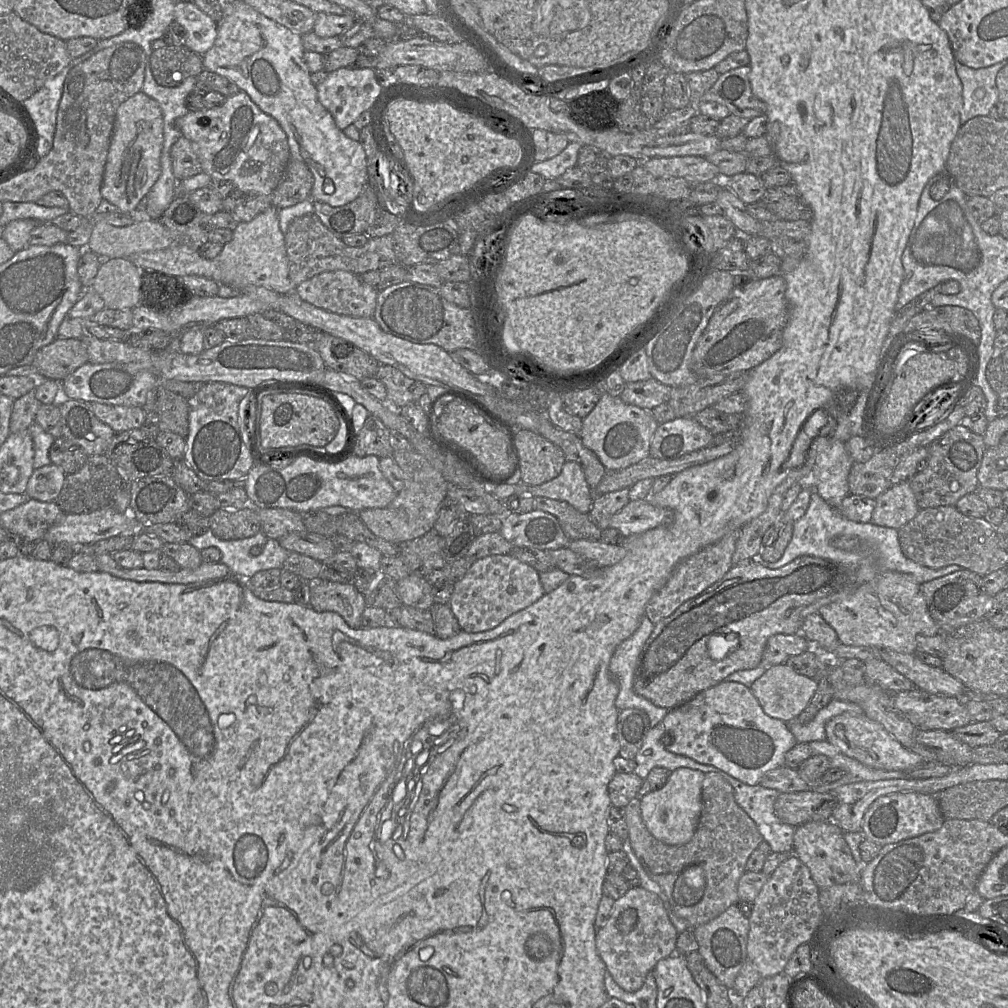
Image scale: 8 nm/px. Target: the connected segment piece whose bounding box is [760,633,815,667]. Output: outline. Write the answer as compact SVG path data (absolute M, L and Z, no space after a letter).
M801 634L773 635L767 641L760 665L769 667L784 664L790 657L802 654L814 646Z

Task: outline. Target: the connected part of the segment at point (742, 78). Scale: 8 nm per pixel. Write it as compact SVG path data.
M746 65L720 74L713 86L703 94L701 102L718 102L725 105L731 114L748 119L766 114L766 103L753 94L749 79L750 71L750 65Z

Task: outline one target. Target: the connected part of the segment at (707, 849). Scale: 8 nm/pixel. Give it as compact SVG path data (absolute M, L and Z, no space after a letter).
M705 773L701 799L702 809L696 831L689 842L679 846L664 844L648 831L641 817L641 798L633 798L623 809L623 819L628 827L628 840L633 852L651 880L664 891L673 913L685 919L690 929L711 921L740 901L737 893L739 879L746 871L749 856L764 840L755 822L736 803L733 787L718 773Z

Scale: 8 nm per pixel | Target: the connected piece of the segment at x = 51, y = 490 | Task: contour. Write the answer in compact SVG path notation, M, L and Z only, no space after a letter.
M49 465L34 469L26 485L26 495L42 502L55 501L63 487L66 474L57 465Z

